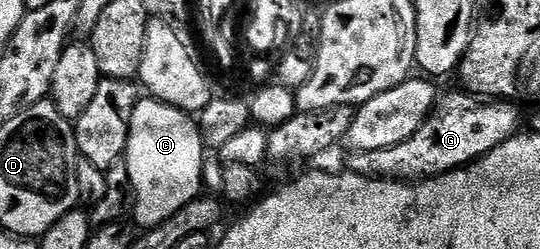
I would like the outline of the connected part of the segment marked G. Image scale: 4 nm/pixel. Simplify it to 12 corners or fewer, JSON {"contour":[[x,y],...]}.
{"contour":[[443,92],[420,131],[345,168],[417,183],[519,136],[515,102]]}

